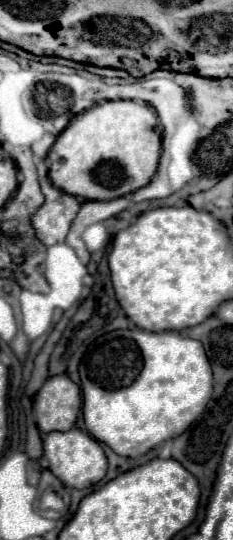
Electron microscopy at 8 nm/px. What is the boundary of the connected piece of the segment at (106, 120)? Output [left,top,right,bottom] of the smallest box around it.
[49,101,161,199]

